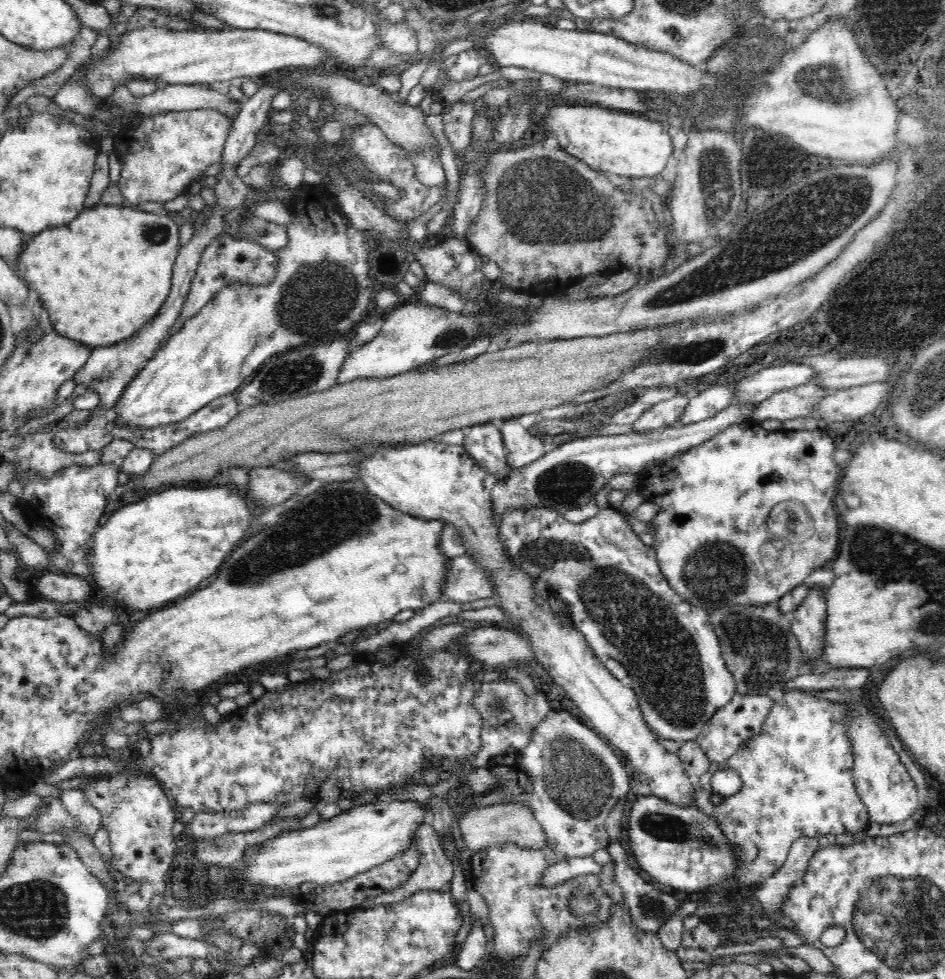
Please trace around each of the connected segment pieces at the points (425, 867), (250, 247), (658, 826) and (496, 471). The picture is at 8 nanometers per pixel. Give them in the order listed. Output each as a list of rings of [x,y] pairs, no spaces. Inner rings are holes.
[[[429,817],[429,820],[420,824],[410,844],[420,851],[420,862],[412,876],[394,892],[386,892],[377,898],[368,898],[361,906],[368,908],[372,905],[392,904],[407,899],[411,892],[442,890],[446,884],[450,884],[453,861],[448,860],[437,836],[437,830]]]
[[[227,234],[218,235],[206,248],[198,265],[196,274],[188,292],[188,298],[184,302],[182,314],[176,320],[174,328],[168,336],[178,332],[186,320],[194,318],[224,286],[230,284],[247,284],[248,286],[268,286],[276,278],[278,272],[279,252],[269,250],[249,238],[233,238]]]
[[[641,795],[633,803],[627,821],[624,838],[628,849],[632,849],[640,868],[660,884],[671,886],[680,892],[702,892],[706,888],[721,886],[723,881],[736,872],[738,859],[734,845],[728,841],[716,818],[704,814],[698,807],[676,805],[656,795]]]
[[[488,422],[465,427],[462,432],[464,433],[463,448],[468,452],[468,455],[489,474],[496,476],[498,482],[504,482],[504,479],[510,476],[512,467],[508,465],[507,449],[501,431],[492,422]]]

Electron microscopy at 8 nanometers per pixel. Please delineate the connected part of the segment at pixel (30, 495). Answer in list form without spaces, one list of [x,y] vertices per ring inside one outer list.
[[[121,459],[108,465],[72,466],[50,479],[42,479],[40,473],[32,473],[32,470],[18,475],[18,481],[23,485],[23,495],[19,501],[23,514],[31,522],[56,535],[56,548],[52,553],[46,552],[56,567],[54,571],[89,578],[90,565],[86,561],[88,542],[100,528],[100,518],[108,506],[109,496],[118,485],[122,462]]]

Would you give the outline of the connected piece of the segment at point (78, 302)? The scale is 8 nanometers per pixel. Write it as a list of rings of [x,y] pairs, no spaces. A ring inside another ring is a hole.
[[[103,204],[84,208],[83,211],[77,214],[77,217],[73,218],[72,222],[69,222],[66,226],[54,227],[54,230],[46,229],[38,234],[26,236],[23,247],[24,250],[20,252],[17,264],[14,264],[15,273],[18,275],[18,278],[23,278],[25,280],[30,290],[36,290],[38,296],[40,296],[40,300],[46,304],[50,322],[52,322],[52,326],[56,328],[54,332],[91,348],[107,347],[120,342],[124,340],[124,336],[136,334],[136,332],[144,326],[144,322],[148,322],[150,318],[156,316],[158,308],[164,304],[164,300],[166,300],[166,296],[168,296],[168,292],[170,292],[172,266],[174,266],[181,248],[180,230],[176,222],[172,220],[172,217],[166,216],[165,212],[156,211],[150,213],[140,211],[139,209],[134,210],[129,206]]]

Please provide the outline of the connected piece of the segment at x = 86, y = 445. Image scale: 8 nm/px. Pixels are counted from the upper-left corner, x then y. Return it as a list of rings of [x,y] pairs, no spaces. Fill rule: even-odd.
[[[100,408],[94,409],[94,414],[83,427],[77,429],[74,425],[60,429],[54,435],[54,445],[62,452],[79,455],[88,451],[100,451],[108,447],[115,438],[107,429],[107,418]]]

